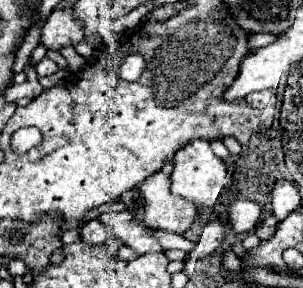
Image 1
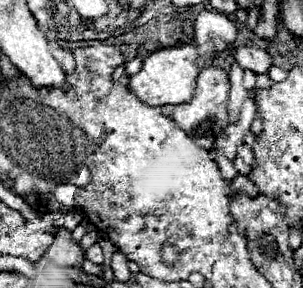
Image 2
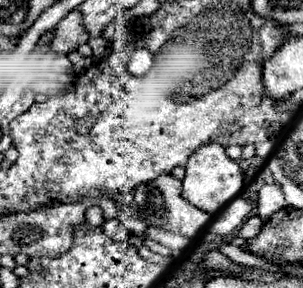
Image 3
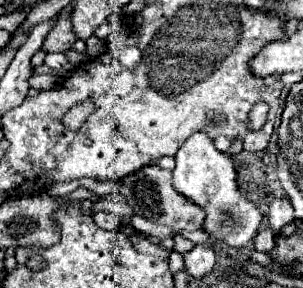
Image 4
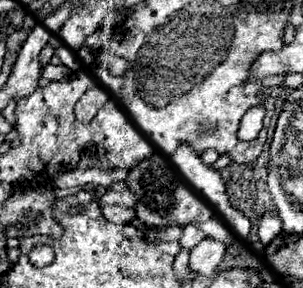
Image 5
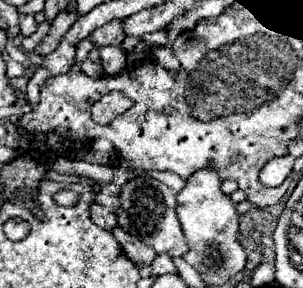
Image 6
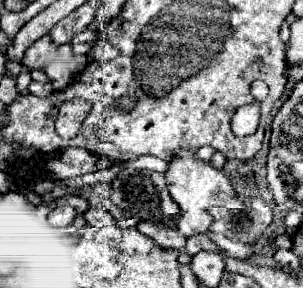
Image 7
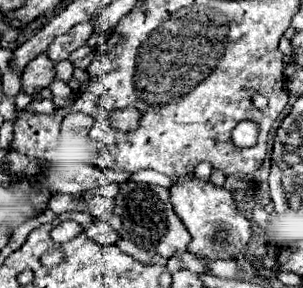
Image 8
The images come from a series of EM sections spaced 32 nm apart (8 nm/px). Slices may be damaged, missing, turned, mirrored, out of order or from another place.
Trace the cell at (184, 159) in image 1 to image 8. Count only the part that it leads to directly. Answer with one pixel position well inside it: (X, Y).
(209, 212)

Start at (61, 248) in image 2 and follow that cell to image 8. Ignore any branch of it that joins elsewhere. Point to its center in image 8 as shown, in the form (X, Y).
(37, 76)

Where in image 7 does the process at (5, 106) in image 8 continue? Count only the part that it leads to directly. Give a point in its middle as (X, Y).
(7, 91)

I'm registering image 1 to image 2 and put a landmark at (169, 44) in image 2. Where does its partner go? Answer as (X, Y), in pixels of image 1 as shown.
(239, 169)

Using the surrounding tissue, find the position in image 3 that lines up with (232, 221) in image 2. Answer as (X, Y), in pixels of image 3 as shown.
(58, 205)

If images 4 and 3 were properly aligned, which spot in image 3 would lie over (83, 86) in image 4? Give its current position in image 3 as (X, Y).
(90, 94)

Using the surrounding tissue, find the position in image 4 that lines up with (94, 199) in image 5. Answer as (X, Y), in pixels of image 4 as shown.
(88, 205)

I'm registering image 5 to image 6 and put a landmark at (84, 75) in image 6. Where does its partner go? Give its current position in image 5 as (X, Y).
(55, 83)

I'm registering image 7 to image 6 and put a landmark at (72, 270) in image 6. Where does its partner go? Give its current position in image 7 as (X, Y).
(112, 279)

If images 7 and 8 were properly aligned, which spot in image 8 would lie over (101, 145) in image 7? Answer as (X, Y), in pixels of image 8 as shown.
(102, 160)

